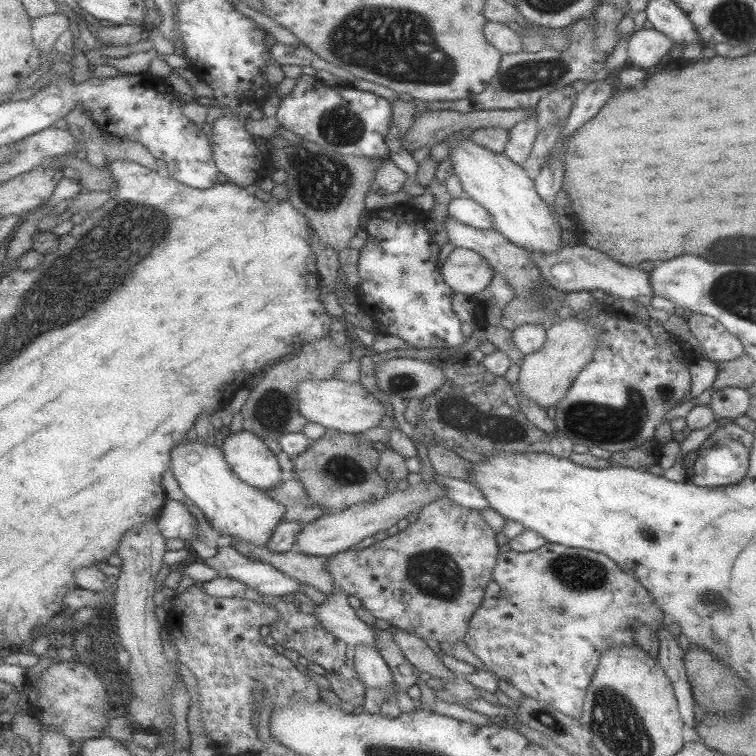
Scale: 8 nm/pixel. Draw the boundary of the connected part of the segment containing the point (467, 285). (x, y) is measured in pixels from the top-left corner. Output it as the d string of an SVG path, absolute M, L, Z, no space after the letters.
M459 246L448 254L440 269L445 284L467 296L483 293L496 273L481 253Z

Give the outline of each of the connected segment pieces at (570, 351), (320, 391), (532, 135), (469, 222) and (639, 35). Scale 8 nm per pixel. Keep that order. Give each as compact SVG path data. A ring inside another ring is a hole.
M569 316L567 319L548 326L548 337L541 350L526 355L521 361L518 384L522 393L537 401L545 410L557 406L566 397L575 377L590 364L592 354L598 346L600 330L587 319Z
M337 378L305 379L298 382L296 389L302 416L307 418L308 422L322 424L328 429L360 434L373 426L378 426L385 414L383 404L371 392L363 388L359 382L345 382Z
M537 117L519 121L511 130L506 155L520 165L534 152L535 142L540 133L540 124Z
M462 195L452 199L448 210L449 216L456 218L467 226L483 230L494 228L493 215L482 204L469 196Z
M636 28L627 42L626 65L635 65L635 68L648 69L659 62L664 54L669 54L673 42L665 34L653 28Z

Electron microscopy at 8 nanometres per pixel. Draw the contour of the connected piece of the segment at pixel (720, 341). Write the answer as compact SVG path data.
M697 316L688 319L689 330L698 340L709 362L728 361L743 354L743 345L719 321L711 316Z

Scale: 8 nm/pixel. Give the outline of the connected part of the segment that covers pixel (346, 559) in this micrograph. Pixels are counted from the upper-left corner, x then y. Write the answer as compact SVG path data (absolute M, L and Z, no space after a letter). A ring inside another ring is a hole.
M441 498L437 502L427 504L425 508L421 508L417 522L410 524L404 531L399 531L394 536L389 536L386 539L375 541L371 546L363 550L355 550L351 547L350 550L332 555L329 557L329 562L326 565L326 570L334 576L337 592L345 591L351 596L355 596L361 600L362 606L376 618L388 621L395 627L402 628L413 635L423 637L424 639L432 639L437 642L455 642L464 640L467 631L470 629L471 620L473 620L475 611L482 605L483 599L486 596L486 590L491 579L494 577L494 570L498 561L498 556L503 548L499 547L498 531L495 530L483 517L480 510L461 506L457 502L447 498Z

